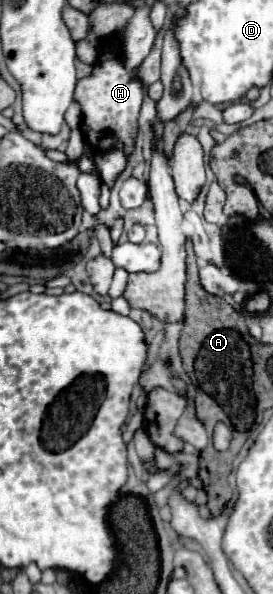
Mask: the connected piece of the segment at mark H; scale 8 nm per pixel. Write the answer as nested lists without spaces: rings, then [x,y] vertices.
[[[116,38],[100,40],[98,58],[92,66],[92,74],[78,80],[74,100],[82,108],[80,130],[86,138],[88,148],[96,154],[104,154],[116,148],[130,156],[138,136],[138,114],[144,100],[144,84],[138,76],[138,68],[126,68],[120,44],[114,40]]]

